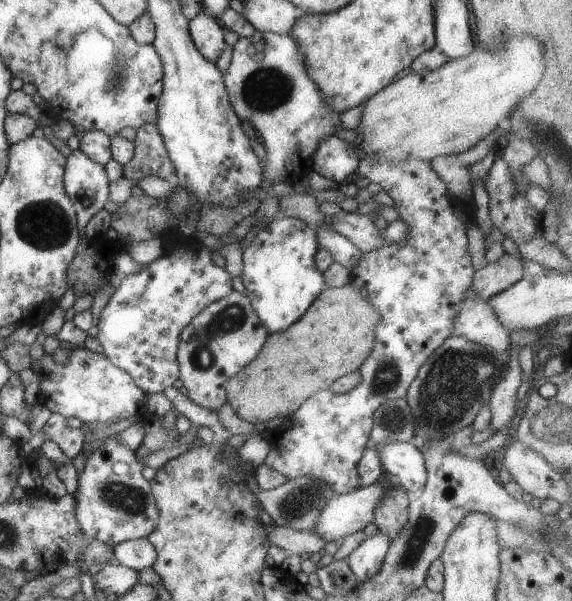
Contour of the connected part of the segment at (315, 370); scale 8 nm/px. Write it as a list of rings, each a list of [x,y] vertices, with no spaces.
[[[350,283],[340,288],[324,288],[293,325],[289,325],[283,331],[269,333],[261,351],[253,357],[253,361],[249,361],[243,369],[227,379],[224,383],[226,402],[235,411],[235,415],[257,427],[263,421],[269,421],[273,417],[287,417],[309,395],[313,395],[319,389],[327,389],[331,381],[358,369],[364,357],[367,357],[371,351],[374,327],[379,318],[380,314],[372,305],[369,305],[368,301],[365,301],[363,293],[356,290]]]

